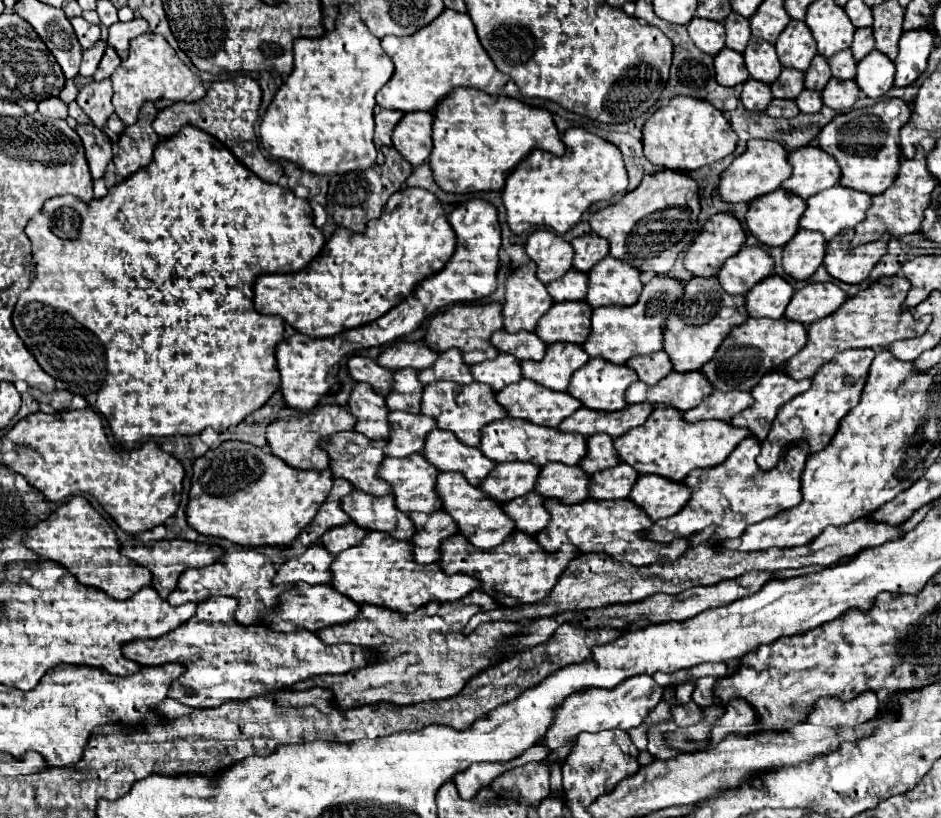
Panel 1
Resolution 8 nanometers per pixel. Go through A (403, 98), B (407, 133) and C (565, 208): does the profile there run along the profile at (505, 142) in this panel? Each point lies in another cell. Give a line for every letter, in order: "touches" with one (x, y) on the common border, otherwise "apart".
A: touches (465, 87)
B: touches (430, 137)
C: touches (537, 150)

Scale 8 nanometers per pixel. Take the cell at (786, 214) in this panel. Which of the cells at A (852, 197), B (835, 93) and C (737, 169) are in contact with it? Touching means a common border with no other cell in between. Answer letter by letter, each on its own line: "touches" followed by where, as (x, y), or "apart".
A: touches (801, 214)
B: apart
C: touches (764, 195)

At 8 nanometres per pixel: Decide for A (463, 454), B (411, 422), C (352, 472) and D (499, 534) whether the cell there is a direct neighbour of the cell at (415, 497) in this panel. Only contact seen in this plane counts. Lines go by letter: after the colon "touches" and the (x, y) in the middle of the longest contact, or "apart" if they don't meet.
A: touches (429, 462)
B: touches (403, 457)
C: touches (382, 479)
D: touches (437, 493)

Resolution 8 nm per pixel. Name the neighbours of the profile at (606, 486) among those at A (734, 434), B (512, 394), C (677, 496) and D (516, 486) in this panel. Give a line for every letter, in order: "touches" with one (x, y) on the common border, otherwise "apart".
A: touches (630, 466)
B: apart
C: touches (632, 487)
D: apart

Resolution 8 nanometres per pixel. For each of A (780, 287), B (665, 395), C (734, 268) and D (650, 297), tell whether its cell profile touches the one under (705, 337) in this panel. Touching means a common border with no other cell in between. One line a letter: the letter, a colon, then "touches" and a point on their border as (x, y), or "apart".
A: touches (745, 306)
B: touches (685, 372)
C: touches (725, 290)
D: touches (663, 324)

